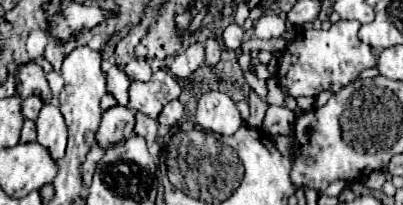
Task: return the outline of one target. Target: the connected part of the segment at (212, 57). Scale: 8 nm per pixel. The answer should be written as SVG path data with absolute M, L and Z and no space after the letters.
M208 38L208 40L206 40L206 56L204 56L206 66L214 68L214 66L220 62L220 52L222 52L220 44L218 44L214 38Z

